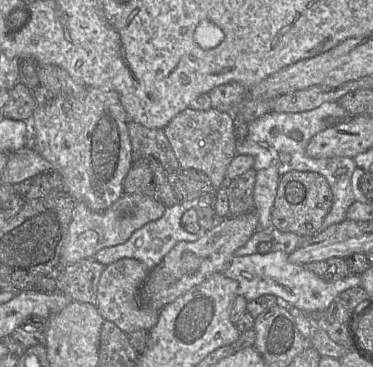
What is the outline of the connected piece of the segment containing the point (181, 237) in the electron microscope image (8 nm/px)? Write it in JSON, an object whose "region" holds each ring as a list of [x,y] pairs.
{"region":[[[177,202],[175,205],[166,207],[163,215],[145,224],[134,231],[130,238],[123,244],[107,247],[98,251],[92,259],[107,266],[122,258],[134,258],[144,263],[150,270],[161,263],[165,255],[180,241],[194,242],[201,237],[200,233],[189,233],[181,226],[181,217],[190,204]]]}

